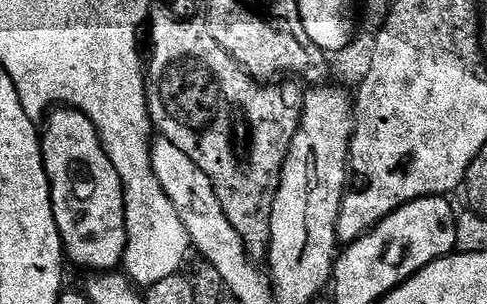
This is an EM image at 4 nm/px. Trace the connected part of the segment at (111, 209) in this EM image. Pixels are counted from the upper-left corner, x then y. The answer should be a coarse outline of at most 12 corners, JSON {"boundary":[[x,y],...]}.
{"boundary":[[73,107],[40,134],[68,262],[117,271],[125,186]]}

